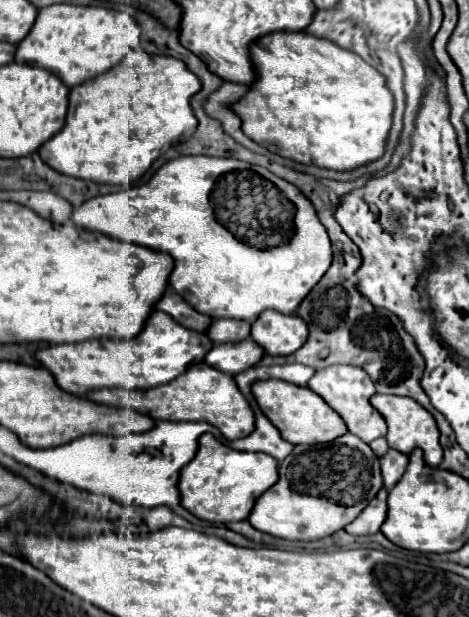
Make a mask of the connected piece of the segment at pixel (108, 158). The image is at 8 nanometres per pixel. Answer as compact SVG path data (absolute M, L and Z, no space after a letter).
M142 48L130 50L120 66L70 90L66 124L40 146L38 154L66 176L126 186L136 182L172 144L194 134L198 122L190 100L198 92L200 80L184 62L150 56Z

